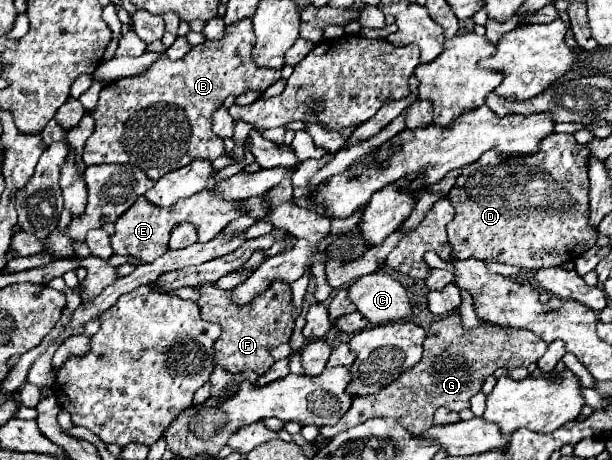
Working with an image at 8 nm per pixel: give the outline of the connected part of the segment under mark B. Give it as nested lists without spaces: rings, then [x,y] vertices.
[[[244,19],[230,27],[226,27],[226,35],[220,41],[206,41],[198,47],[192,47],[188,55],[178,61],[170,61],[166,53],[158,57],[158,61],[132,77],[118,79],[108,83],[100,91],[100,99],[92,117],[96,121],[94,133],[88,137],[84,145],[82,159],[86,165],[94,163],[130,163],[140,167],[152,181],[158,181],[164,173],[172,169],[186,167],[194,159],[216,159],[224,153],[222,139],[214,135],[210,117],[224,103],[228,95],[242,95],[246,91],[264,91],[272,83],[282,77],[282,71],[264,69],[252,61],[252,45],[256,43],[256,35],[252,35],[252,21]]]

